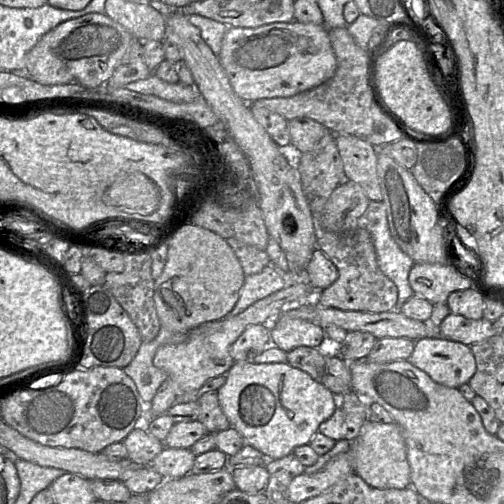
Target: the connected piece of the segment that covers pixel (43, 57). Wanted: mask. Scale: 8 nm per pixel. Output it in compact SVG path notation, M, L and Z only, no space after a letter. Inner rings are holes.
M88 13L62 22L44 34L26 55L25 75L42 85L104 86L134 39L128 30L105 13Z

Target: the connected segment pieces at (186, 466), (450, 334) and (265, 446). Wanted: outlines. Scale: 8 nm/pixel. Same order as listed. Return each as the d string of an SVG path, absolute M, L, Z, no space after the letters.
M164 447L150 466L165 479L177 479L191 473L195 458L190 449Z
M450 313L440 324L438 335L471 346L496 335L496 332L490 320L473 320Z
M235 361L226 377L225 384L217 390L221 409L245 444L260 451L267 460L284 458L295 448L308 445L318 427L338 407L339 398L329 389L287 362Z

